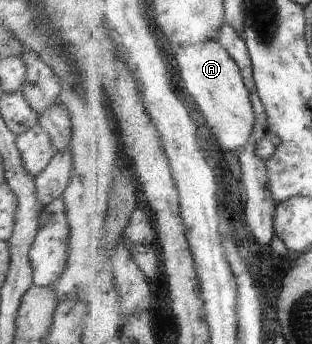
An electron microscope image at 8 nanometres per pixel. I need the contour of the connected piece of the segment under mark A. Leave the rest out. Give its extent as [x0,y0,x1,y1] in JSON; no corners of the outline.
[176,38,257,151]

